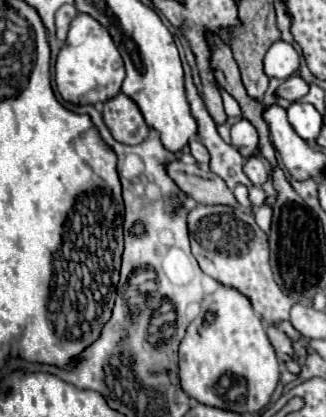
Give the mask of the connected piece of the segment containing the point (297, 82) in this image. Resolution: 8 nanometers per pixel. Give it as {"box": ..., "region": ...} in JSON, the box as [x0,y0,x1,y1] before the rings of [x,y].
{"box":[277,74,309,102],"region":[[[295,74],[295,76],[287,78],[287,80],[279,86],[277,96],[281,96],[281,98],[287,98],[287,100],[295,102],[295,100],[301,100],[307,92],[309,92],[309,84],[307,84],[301,76],[297,76],[297,74]]]}

